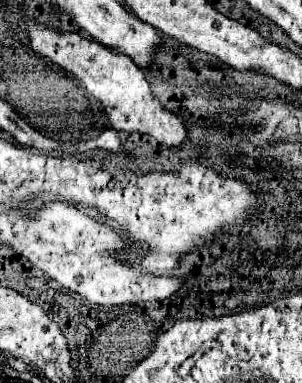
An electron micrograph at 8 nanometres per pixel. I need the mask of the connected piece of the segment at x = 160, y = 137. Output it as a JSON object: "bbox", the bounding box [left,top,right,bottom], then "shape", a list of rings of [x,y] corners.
{"bbox":[25,19,187,147],"shape":[[[25,19],[25,23],[31,35],[33,51],[51,59],[61,69],[77,77],[83,83],[83,87],[103,105],[103,111],[107,113],[113,129],[151,135],[167,147],[181,147],[181,143],[187,139],[185,117],[163,107],[163,103],[151,93],[145,73],[129,57],[113,53],[111,49],[103,49],[103,45],[99,47],[95,41],[89,41],[79,33],[57,33],[45,29],[43,25],[31,19]]]}

